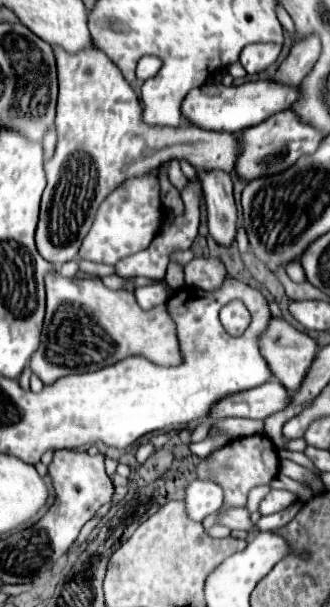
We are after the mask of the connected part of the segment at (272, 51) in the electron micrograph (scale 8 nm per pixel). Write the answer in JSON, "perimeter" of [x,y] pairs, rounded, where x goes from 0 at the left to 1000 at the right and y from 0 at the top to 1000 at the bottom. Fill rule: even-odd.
{"perimeter":[[[767,71],[730,84],[724,100],[730,100],[736,114],[755,124],[767,124],[767,120],[809,114],[821,104],[833,104],[845,84],[852,84],[852,74],[839,74],[839,71]]]}

